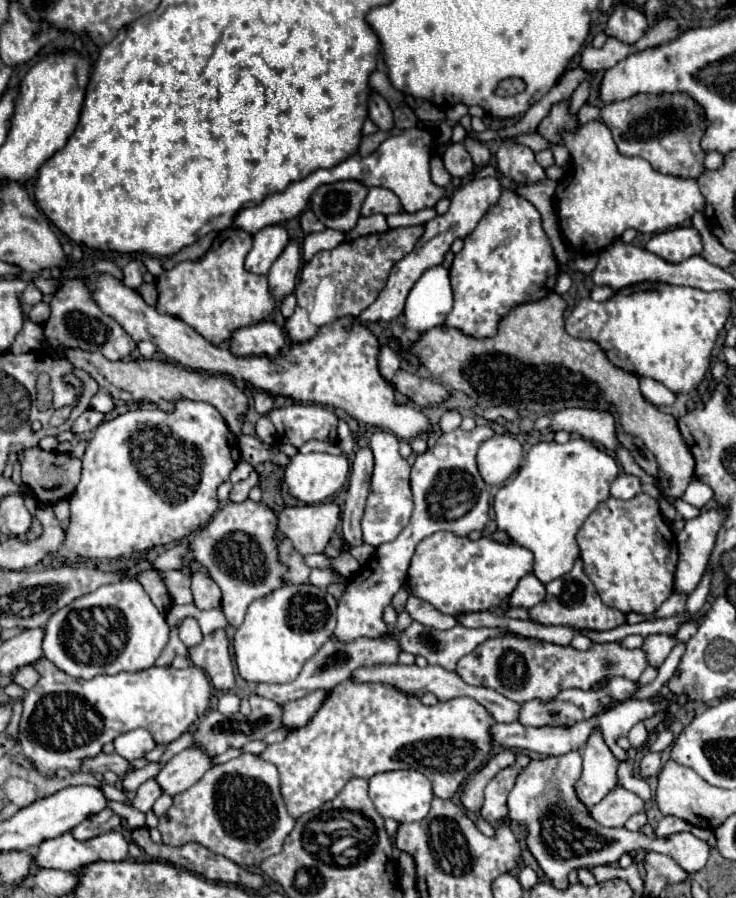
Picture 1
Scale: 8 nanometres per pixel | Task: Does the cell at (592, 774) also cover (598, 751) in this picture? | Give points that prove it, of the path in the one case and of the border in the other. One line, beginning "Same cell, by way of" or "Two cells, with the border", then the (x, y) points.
Same cell, by way of (596, 763)

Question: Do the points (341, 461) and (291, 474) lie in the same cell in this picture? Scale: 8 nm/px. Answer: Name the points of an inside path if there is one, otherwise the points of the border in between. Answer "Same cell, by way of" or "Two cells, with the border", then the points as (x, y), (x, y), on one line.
Same cell, by way of (316, 470)

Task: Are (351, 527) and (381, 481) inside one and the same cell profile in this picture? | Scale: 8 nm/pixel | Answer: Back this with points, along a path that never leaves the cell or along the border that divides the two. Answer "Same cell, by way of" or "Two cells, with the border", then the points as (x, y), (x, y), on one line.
Two cells, with the border (363, 543), (361, 519), (364, 513), (365, 503), (368, 494), (370, 493), (370, 484), (374, 469), (373, 452), (367, 443)

